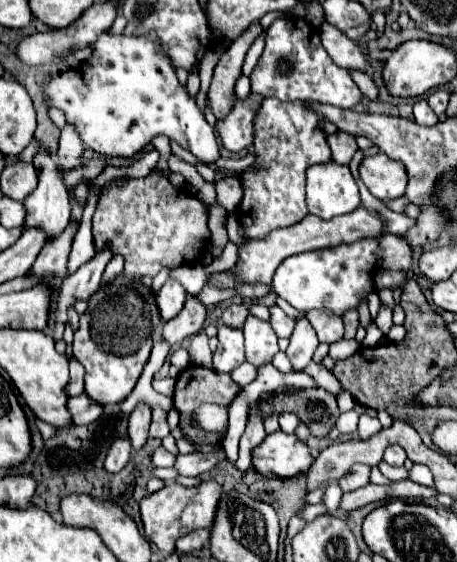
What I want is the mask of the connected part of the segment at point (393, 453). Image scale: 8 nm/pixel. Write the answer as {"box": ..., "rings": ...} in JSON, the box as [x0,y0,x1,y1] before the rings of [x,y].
{"box":[384,445,406,467],"rings":[[[390,445],[390,447],[386,447],[386,451],[384,451],[384,461],[386,461],[388,465],[402,467],[404,461],[406,461],[406,451],[404,451],[400,445]]]}

